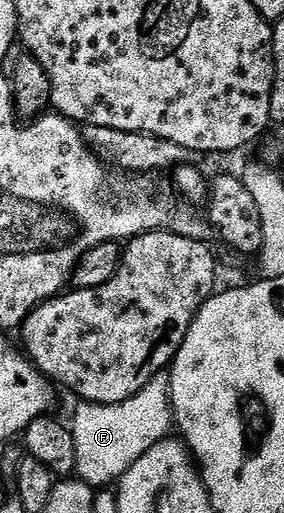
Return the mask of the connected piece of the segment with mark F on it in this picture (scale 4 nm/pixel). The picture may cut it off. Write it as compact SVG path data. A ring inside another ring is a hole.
M147 383L128 400L114 405L76 404L70 427L76 446L75 475L83 482L95 488L113 485L148 447L167 437L166 432L172 428L169 389L155 384Z

